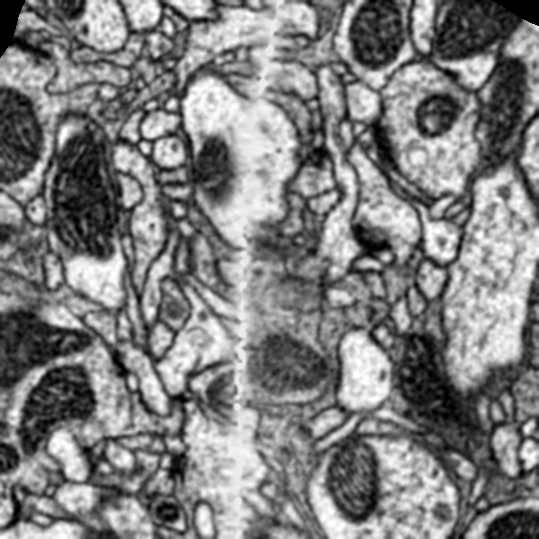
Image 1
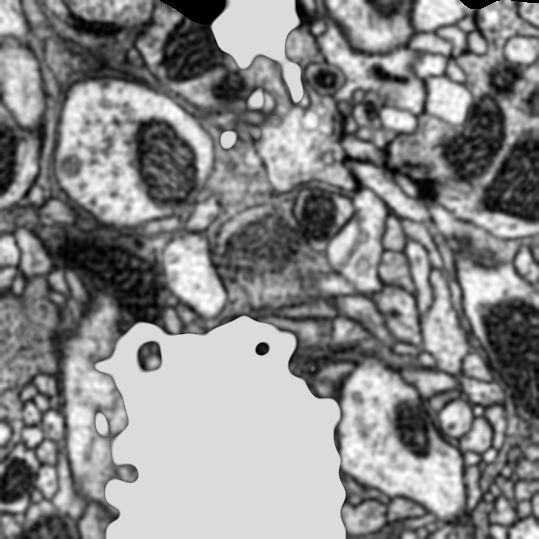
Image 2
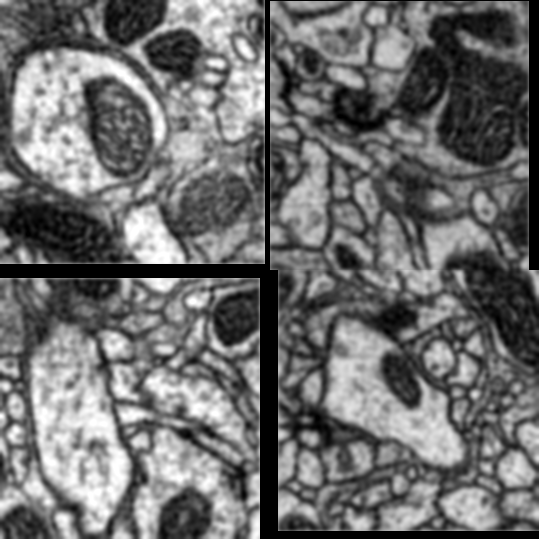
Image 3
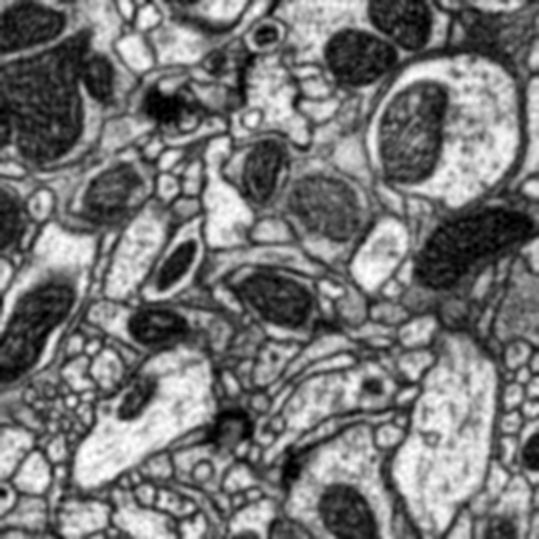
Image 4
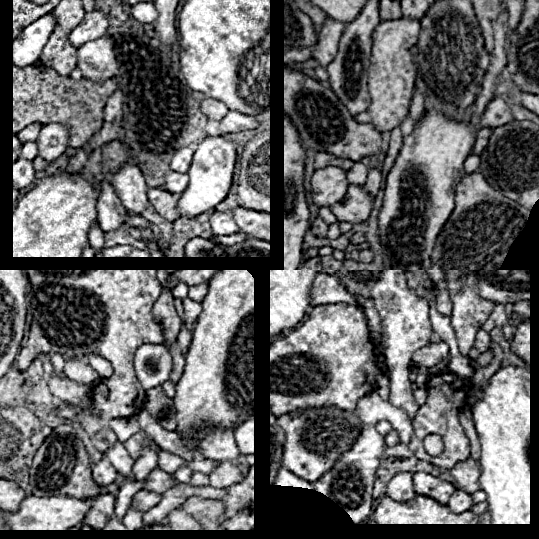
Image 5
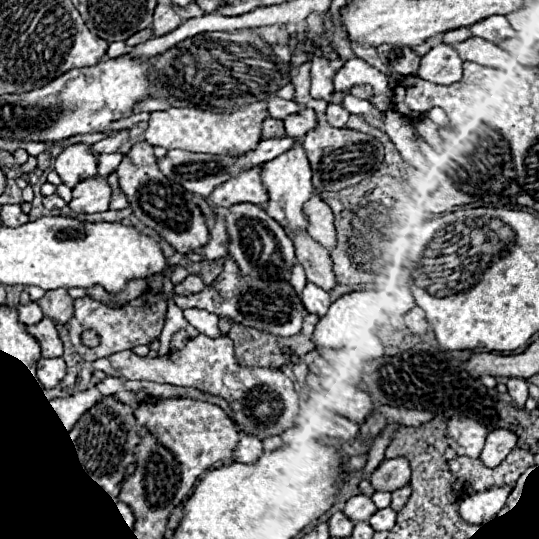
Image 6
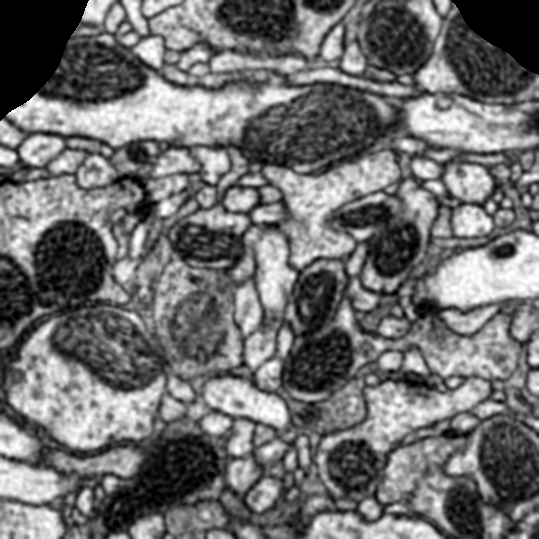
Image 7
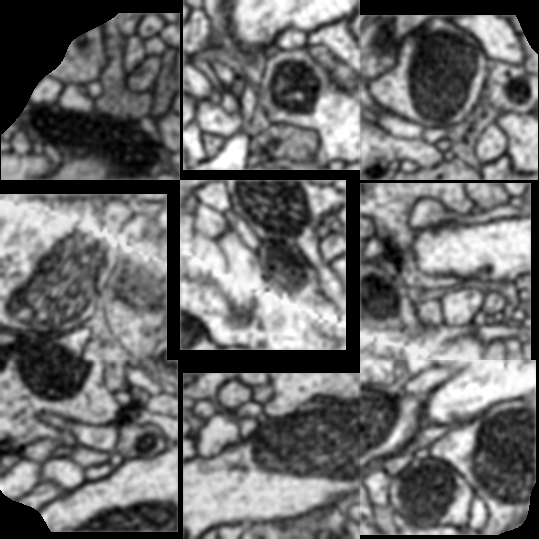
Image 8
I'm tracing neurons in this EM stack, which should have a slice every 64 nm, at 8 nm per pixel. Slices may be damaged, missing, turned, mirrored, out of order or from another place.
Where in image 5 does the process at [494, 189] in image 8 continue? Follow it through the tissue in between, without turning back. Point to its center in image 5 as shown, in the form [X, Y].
[467, 474]

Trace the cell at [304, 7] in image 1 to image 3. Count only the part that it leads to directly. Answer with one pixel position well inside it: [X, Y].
[361, 522]

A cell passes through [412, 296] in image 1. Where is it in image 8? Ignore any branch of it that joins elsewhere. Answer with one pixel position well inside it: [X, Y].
[213, 143]

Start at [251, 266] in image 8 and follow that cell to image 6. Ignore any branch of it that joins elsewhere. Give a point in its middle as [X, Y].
[285, 178]

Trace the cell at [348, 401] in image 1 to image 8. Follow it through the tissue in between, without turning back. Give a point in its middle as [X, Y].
[230, 163]

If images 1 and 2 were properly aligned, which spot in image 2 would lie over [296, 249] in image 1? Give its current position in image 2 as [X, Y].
[300, 360]

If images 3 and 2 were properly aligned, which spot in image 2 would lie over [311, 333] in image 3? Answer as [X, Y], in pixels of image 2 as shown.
[331, 385]

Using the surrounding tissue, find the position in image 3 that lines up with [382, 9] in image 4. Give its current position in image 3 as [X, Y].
[151, 3]

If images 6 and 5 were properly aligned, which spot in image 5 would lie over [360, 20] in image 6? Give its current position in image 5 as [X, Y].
[200, 445]

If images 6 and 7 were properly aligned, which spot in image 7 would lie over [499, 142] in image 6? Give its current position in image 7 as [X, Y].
[45, 250]

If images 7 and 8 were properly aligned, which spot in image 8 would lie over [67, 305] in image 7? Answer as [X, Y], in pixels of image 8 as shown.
[29, 338]

